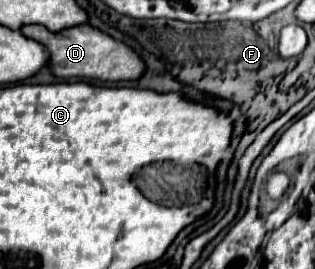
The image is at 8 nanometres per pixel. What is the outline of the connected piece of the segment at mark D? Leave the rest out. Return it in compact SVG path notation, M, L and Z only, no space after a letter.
M82 24L64 28L60 32L48 32L44 26L22 26L20 32L26 38L40 42L48 52L48 68L58 78L90 78L100 82L122 82L136 80L144 72L142 60L122 42L102 34L100 30Z

